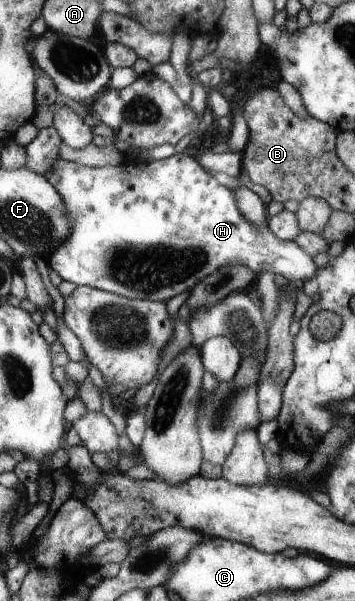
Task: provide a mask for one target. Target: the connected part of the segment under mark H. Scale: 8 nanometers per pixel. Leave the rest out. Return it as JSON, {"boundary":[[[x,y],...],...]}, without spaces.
{"boundary":[[[179,152],[169,157],[169,159],[153,162],[135,161],[133,157],[130,157],[119,165],[102,166],[100,168],[82,166],[76,162],[60,158],[57,159],[57,165],[53,167],[51,175],[46,178],[61,194],[63,205],[66,205],[67,213],[70,214],[71,221],[73,222],[73,228],[67,240],[63,241],[51,253],[46,263],[63,281],[68,281],[69,283],[73,283],[73,285],[89,286],[113,294],[119,294],[125,298],[168,301],[172,297],[175,297],[175,295],[183,293],[183,291],[192,290],[199,281],[205,280],[211,273],[215,273],[215,271],[219,271],[219,269],[223,269],[227,265],[235,265],[235,263],[247,265],[251,271],[255,271],[255,274],[263,273],[263,271],[271,271],[271,273],[283,275],[289,282],[300,284],[306,284],[307,281],[313,280],[315,273],[319,271],[311,255],[298,242],[283,241],[275,237],[274,233],[271,233],[268,225],[255,225],[255,223],[247,221],[247,218],[243,217],[241,210],[238,208],[237,195],[234,193],[234,190],[221,185],[217,179],[211,177],[189,153]]]}

